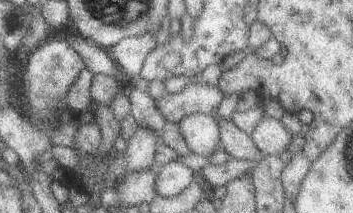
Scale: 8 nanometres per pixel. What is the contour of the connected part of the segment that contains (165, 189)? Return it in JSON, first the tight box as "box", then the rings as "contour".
{"box":[154,159,192,197],"contour":[[[180,159],[160,165],[154,179],[154,189],[159,197],[175,197],[192,182],[191,171]]]}

